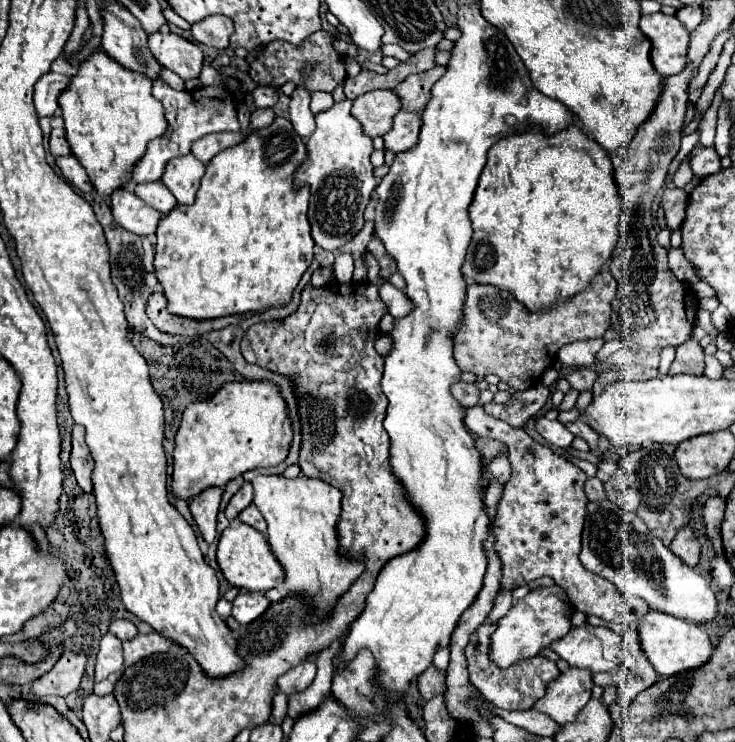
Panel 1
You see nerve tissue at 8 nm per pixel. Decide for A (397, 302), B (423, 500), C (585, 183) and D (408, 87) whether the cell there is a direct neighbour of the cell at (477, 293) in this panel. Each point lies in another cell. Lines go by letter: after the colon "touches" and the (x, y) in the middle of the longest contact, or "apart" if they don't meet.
A: apart
B: touches (458, 330)
C: touches (524, 305)
D: apart

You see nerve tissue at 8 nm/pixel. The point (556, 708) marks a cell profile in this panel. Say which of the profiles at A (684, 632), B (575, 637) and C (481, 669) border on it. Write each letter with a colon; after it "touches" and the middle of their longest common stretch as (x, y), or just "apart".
A: apart
B: touches (582, 669)
C: touches (546, 690)

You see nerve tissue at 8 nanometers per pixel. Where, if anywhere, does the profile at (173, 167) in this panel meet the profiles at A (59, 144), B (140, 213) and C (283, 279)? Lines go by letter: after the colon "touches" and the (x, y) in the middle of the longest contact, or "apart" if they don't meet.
A: apart
B: apart
C: touches (196, 190)

